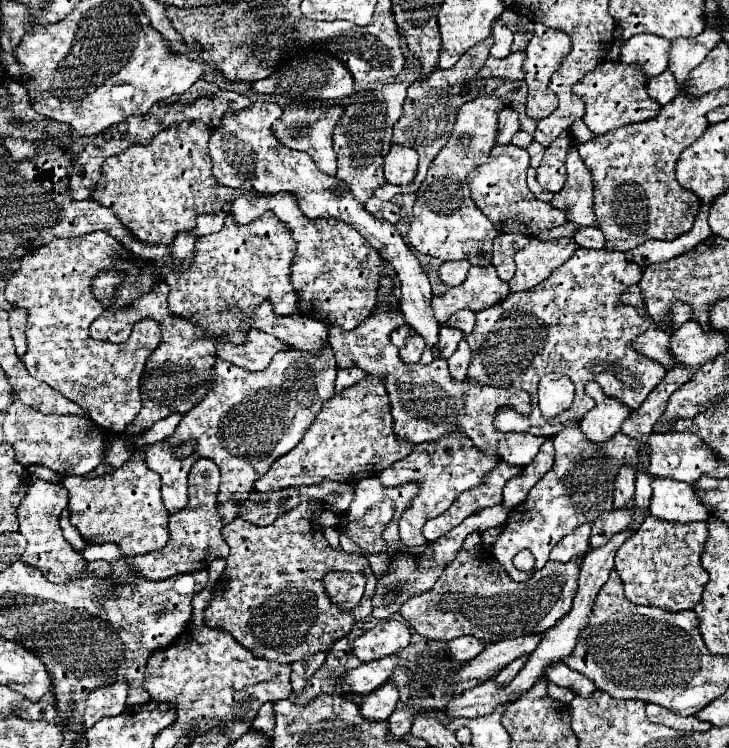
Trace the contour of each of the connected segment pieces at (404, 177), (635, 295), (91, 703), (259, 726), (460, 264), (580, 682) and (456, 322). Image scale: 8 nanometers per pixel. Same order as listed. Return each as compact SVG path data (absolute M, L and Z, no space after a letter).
M391 146L385 156L385 178L395 186L409 186L417 174L417 152L407 146Z
M631 286L631 290L627 290L627 294L621 294L623 304L625 306L635 306L635 310L643 312L643 316L647 316L647 320L651 322L651 316L647 314L645 302L643 302L643 292L639 292L639 286Z
M115 682L111 686L103 686L103 688L97 688L95 692L91 692L87 698L85 714L83 714L85 726L93 726L101 718L121 714L127 708L125 698L127 698L125 682Z
M271 702L267 704L263 704L261 708L259 708L259 714L257 714L257 718L255 718L255 722L253 722L253 728L255 730L261 730L261 732L271 732L273 730L273 726L275 726L275 714L271 714Z
M457 260L457 262L445 262L439 268L439 278L443 280L445 286L461 286L463 278L467 278L467 270L471 264L467 260Z
M557 662L553 666L549 666L545 678L553 684L559 684L559 686L565 686L565 688L571 688L575 690L579 696L589 696L593 690L595 690L595 684L589 682L589 678L585 678L583 674L571 670L567 664L563 662Z
M459 310L447 320L447 324L453 328L459 328L463 334L471 334L471 330L475 328L475 312Z

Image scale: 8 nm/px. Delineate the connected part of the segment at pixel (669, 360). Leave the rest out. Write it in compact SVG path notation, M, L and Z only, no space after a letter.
M647 330L643 332L635 342L633 348L641 354L645 354L647 358L663 364L667 370L675 368L675 366L683 366L681 362L677 362L677 358L671 354L671 332L665 330Z

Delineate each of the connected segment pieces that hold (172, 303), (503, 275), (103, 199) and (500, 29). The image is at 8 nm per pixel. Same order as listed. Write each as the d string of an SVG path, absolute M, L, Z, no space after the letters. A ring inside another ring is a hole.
M267 210L261 218L253 220L251 224L243 224L243 226L237 224L231 214L227 214L221 232L201 236L197 240L193 264L183 274L173 270L171 260L167 260L167 266L161 266L161 258L159 258L157 268L161 270L163 280L169 286L169 310L171 310L171 314L179 314L179 316L191 318L193 322L199 322L205 328L209 338L227 336L229 342L239 344L245 340L245 332L249 330L249 326L241 320L243 312L247 312L247 314L253 312L261 302L271 302L273 310L281 316L289 316L293 312L295 302L297 302L297 294L289 282L293 256L295 256L295 240L291 238L285 224L275 214L271 214L271 210Z
M499 234L493 240L493 266L501 280L511 280L515 274L515 252L529 242L529 236L521 234Z
M185 120L181 126L171 126L159 132L149 146L131 146L129 150L115 154L103 162L105 176L99 180L93 200L101 206L113 210L113 214L131 230L131 234L143 242L151 244L171 244L179 232L193 230L199 214L215 214L215 210L223 210L223 206L233 198L233 190L219 186L211 172L209 158L209 134L211 130L199 120Z
M495 20L491 34L493 34L493 46L491 46L489 54L493 58L505 58L505 56L509 56L511 54L511 42L513 42L511 30L503 22Z

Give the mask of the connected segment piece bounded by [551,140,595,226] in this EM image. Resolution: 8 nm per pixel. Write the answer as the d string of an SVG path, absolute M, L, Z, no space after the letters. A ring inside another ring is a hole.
M573 140L567 150L567 182L559 194L553 198L553 206L563 210L569 208L567 218L581 226L595 226L595 210L593 210L593 178L591 170L587 170L585 162L577 154L577 144Z

